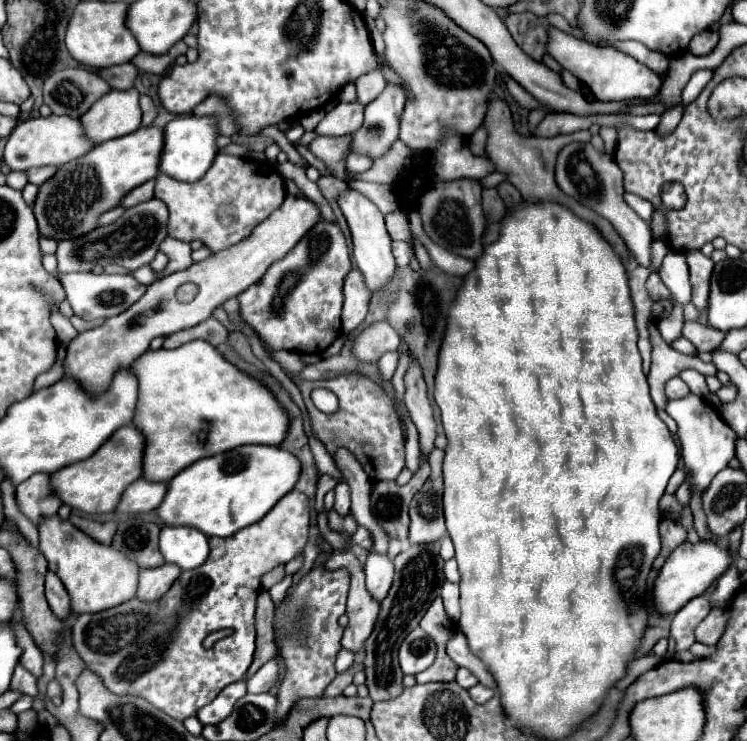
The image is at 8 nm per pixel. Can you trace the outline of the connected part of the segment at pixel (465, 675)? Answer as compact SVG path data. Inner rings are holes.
M458 669L458 673L456 673L456 683L462 685L464 689L470 689L472 685L478 683L478 679L476 679L468 669Z

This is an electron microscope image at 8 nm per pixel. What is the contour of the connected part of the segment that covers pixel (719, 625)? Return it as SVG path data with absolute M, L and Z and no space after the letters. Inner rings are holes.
M712 609L694 629L696 641L704 643L704 645L716 645L718 639L722 637L724 629L726 629L726 621L730 619L730 611L720 611L720 609Z

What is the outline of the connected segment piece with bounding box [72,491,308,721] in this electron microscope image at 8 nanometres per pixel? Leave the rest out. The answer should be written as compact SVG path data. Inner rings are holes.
M290 491L282 501L274 505L274 509L262 521L244 527L226 539L212 537L208 561L194 571L184 571L180 579L176 579L176 583L170 587L170 591L158 601L138 601L134 597L132 601L116 605L114 609L104 609L102 613L78 615L72 625L72 645L76 653L82 657L86 669L98 673L102 677L102 683L112 693L142 697L150 701L156 709L168 713L174 719L184 721L186 717L196 715L200 707L214 701L216 695L226 685L244 679L254 655L254 639L256 639L254 613L258 597L256 591L260 591L260 577L272 571L276 565L292 561L298 553L302 553L306 541L308 541L308 497L300 491ZM138 619L144 621L140 635L138 635ZM218 629L232 629L232 635L218 641L212 649L204 649L202 641L206 639L206 635Z

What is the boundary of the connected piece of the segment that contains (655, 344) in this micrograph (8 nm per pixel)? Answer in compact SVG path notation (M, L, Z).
M654 321L648 325L650 329L650 343L652 343L652 365L648 373L648 385L650 385L650 397L658 409L666 407L666 395L664 395L664 385L668 379L676 377L682 369L688 367L702 367L706 369L706 375L716 375L714 363L702 363L698 357L684 355L674 351L658 333Z

